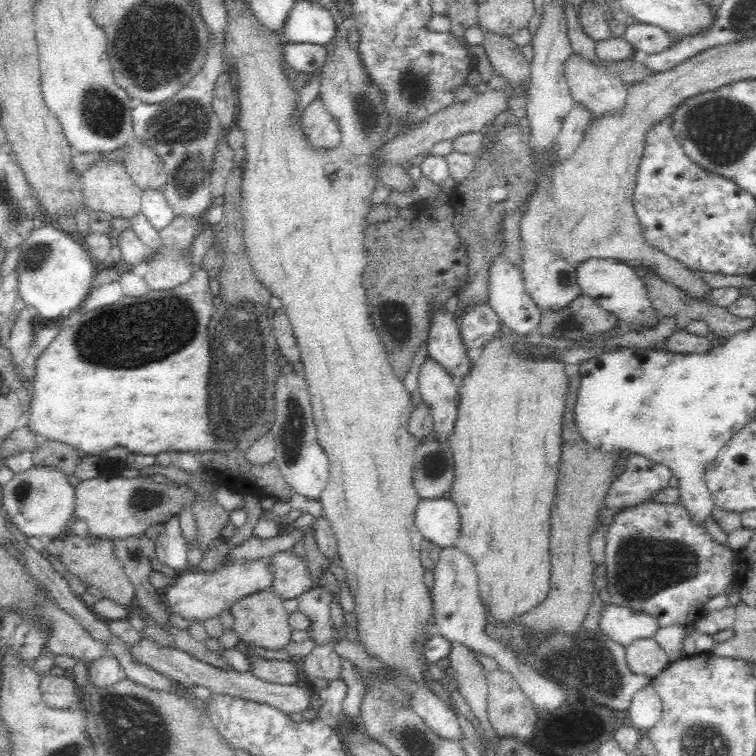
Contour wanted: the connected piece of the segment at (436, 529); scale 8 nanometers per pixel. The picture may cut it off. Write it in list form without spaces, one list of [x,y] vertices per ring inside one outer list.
[[[442,497],[420,499],[414,509],[415,525],[420,534],[442,549],[454,547],[460,535],[458,507],[451,499]]]

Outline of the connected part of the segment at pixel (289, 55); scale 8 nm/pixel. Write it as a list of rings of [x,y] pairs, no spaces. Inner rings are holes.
[[[285,43],[284,58],[287,65],[298,74],[311,74],[322,69],[327,54],[324,46],[318,44]]]

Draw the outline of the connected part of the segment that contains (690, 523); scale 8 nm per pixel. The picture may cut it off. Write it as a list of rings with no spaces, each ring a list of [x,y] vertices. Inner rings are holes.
[[[645,501],[623,508],[607,524],[605,536],[605,578],[609,602],[644,612],[656,620],[658,627],[695,625],[708,611],[708,602],[723,594],[727,586],[735,582],[736,554],[727,546],[718,543],[704,527],[704,523],[692,519],[692,515],[680,501],[661,503]]]

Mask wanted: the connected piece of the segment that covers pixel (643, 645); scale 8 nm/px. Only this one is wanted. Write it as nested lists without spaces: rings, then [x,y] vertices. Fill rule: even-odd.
[[[653,637],[634,640],[626,647],[625,660],[632,674],[652,679],[671,664]]]

